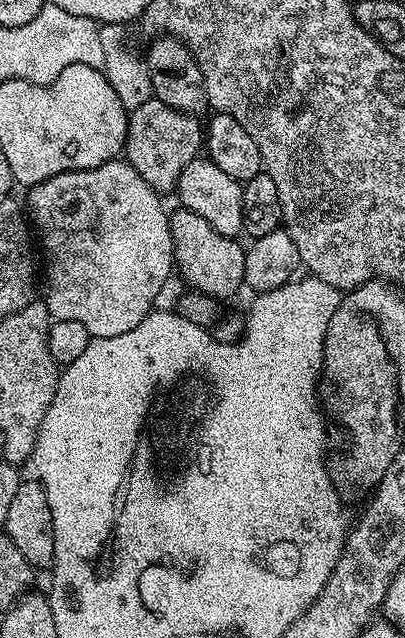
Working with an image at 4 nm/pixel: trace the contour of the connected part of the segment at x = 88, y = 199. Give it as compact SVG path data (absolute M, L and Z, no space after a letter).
M116 158L96 169L60 173L29 188L27 195L30 196L24 203L29 218L46 250L44 302L51 320L80 321L80 325L84 325L96 339L120 337L120 333L136 329L136 325L155 310L158 271L164 270L166 263L168 267L168 252L172 247L170 217L167 208L162 208L158 200L161 199L159 192L153 191L130 163Z

